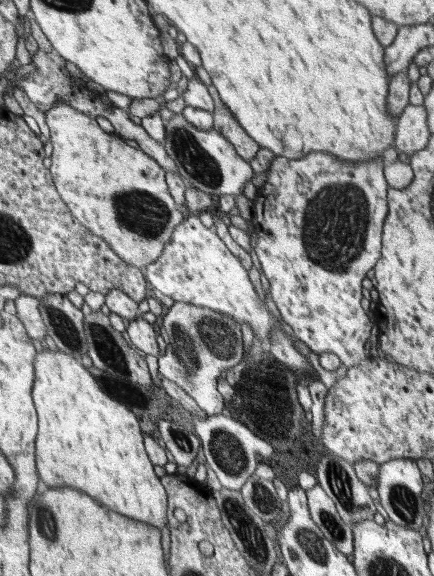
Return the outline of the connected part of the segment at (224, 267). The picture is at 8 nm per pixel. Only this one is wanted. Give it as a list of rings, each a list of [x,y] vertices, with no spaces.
[[[188,214],[185,220],[175,229],[172,241],[168,243],[168,245],[166,245],[166,249],[164,249],[162,257],[160,257],[160,259],[157,259],[154,263],[150,264],[148,267],[145,268],[145,277],[147,278],[147,281],[152,289],[154,288],[159,290],[162,294],[171,297],[175,301],[184,301],[192,305],[207,307],[208,309],[214,309],[216,310],[216,312],[226,314],[236,319],[236,321],[240,322],[240,324],[249,324],[256,338],[258,338],[258,340],[260,340],[262,344],[266,345],[267,351],[270,343],[270,332],[272,332],[272,330],[274,330],[276,326],[278,326],[278,328],[283,328],[282,321],[280,321],[280,317],[273,309],[273,306],[269,302],[261,301],[261,297],[259,296],[259,293],[255,290],[254,282],[250,277],[250,272],[246,269],[246,267],[244,267],[244,265],[242,265],[242,261],[240,261],[240,258],[236,257],[236,255],[232,253],[232,250],[226,245],[226,242],[219,236],[217,230],[213,227],[206,227],[206,225],[202,223],[202,219],[200,219],[200,217],[198,217],[198,215],[196,214]]]

